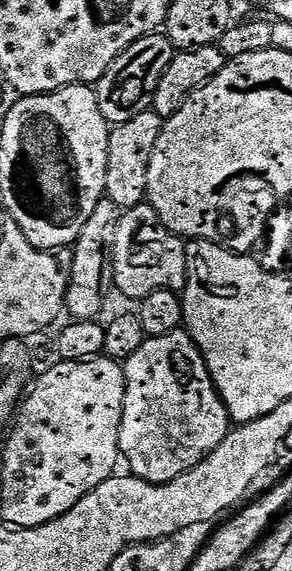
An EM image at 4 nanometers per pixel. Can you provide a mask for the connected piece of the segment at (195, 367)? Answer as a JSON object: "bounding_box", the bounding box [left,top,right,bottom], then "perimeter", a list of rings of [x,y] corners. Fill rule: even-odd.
{"bounding_box":[119,328,232,484],"perimeter":[[[180,328],[160,338],[148,338],[133,356],[122,363],[125,376],[125,404],[119,433],[119,453],[131,465],[130,473],[147,482],[166,484],[193,469],[199,461],[215,451],[232,429],[231,417],[211,379],[203,354]]]}

